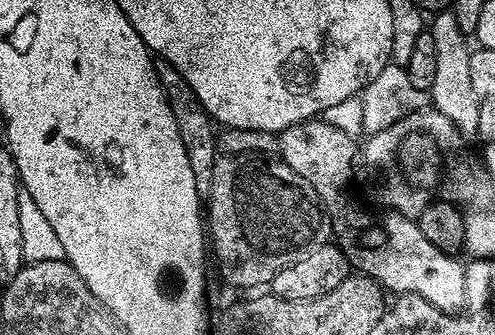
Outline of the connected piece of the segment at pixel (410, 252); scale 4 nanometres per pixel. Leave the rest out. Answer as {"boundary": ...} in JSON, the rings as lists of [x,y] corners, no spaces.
{"boundary":[[[323,117],[307,119],[305,123],[290,125],[285,131],[279,132],[278,155],[286,165],[290,165],[290,169],[294,169],[294,173],[298,173],[298,177],[306,177],[306,181],[314,185],[321,203],[331,218],[335,242],[348,258],[349,268],[355,269],[359,274],[369,275],[375,283],[384,288],[385,292],[396,291],[397,296],[417,295],[430,301],[430,305],[434,305],[439,311],[456,313],[467,304],[468,279],[465,264],[463,262],[460,264],[455,254],[438,249],[438,245],[430,245],[415,218],[389,210],[384,213],[388,215],[381,217],[380,227],[368,227],[372,223],[371,217],[352,204],[351,197],[344,190],[352,179],[352,162],[355,159],[357,162],[358,159],[358,143],[353,136],[342,133],[342,129],[334,129],[334,125],[330,125]]]}

